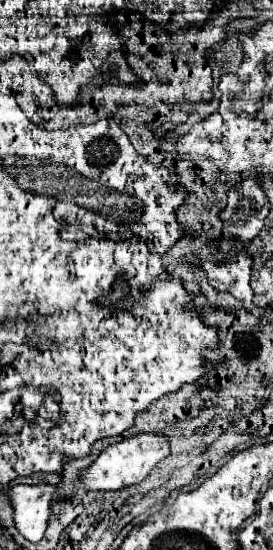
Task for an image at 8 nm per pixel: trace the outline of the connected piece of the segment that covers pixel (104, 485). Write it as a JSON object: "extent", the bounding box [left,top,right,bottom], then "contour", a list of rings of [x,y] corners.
{"extent":[80,433,170,491],"contour":[[[144,433],[138,437],[130,437],[130,439],[122,439],[120,443],[112,443],[108,445],[98,459],[88,465],[86,469],[80,471],[80,481],[86,489],[90,491],[110,491],[110,489],[124,489],[128,485],[136,485],[140,483],[150,469],[162,461],[166,455],[170,453],[168,443],[162,435],[154,435],[154,433]]]}

